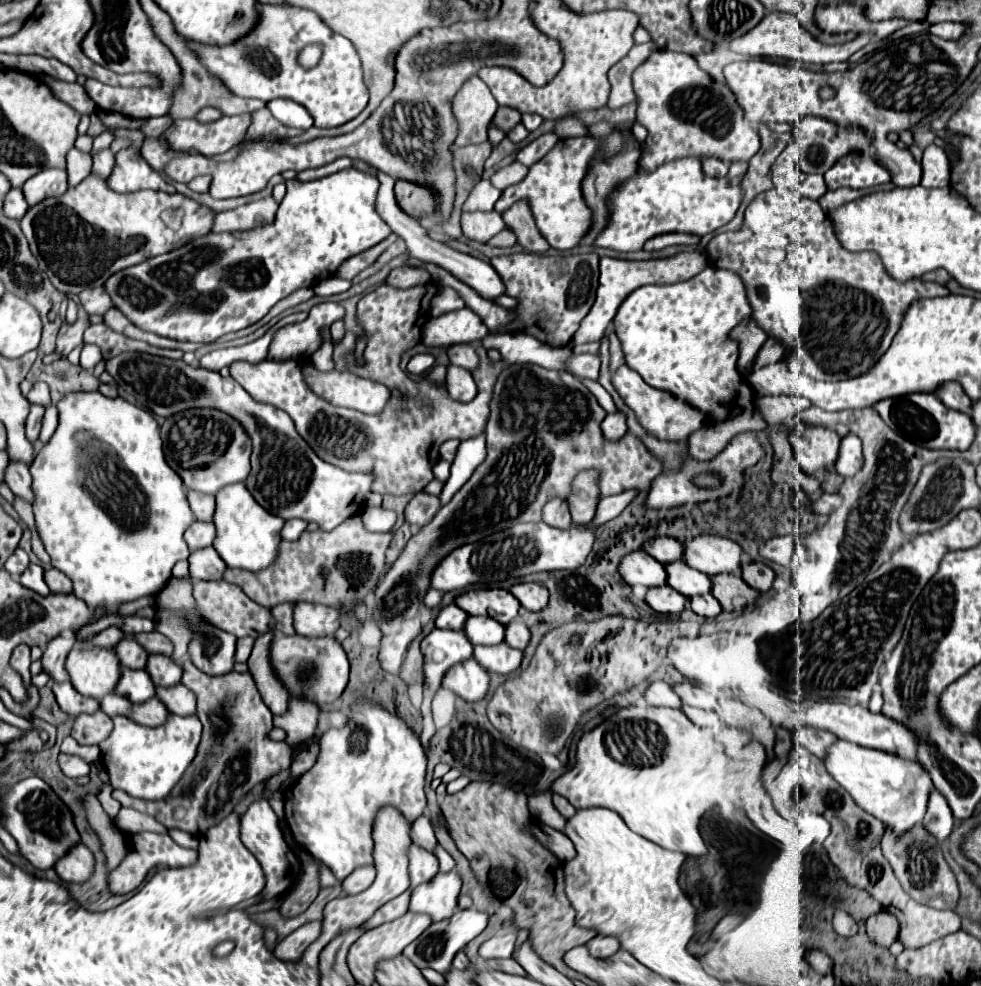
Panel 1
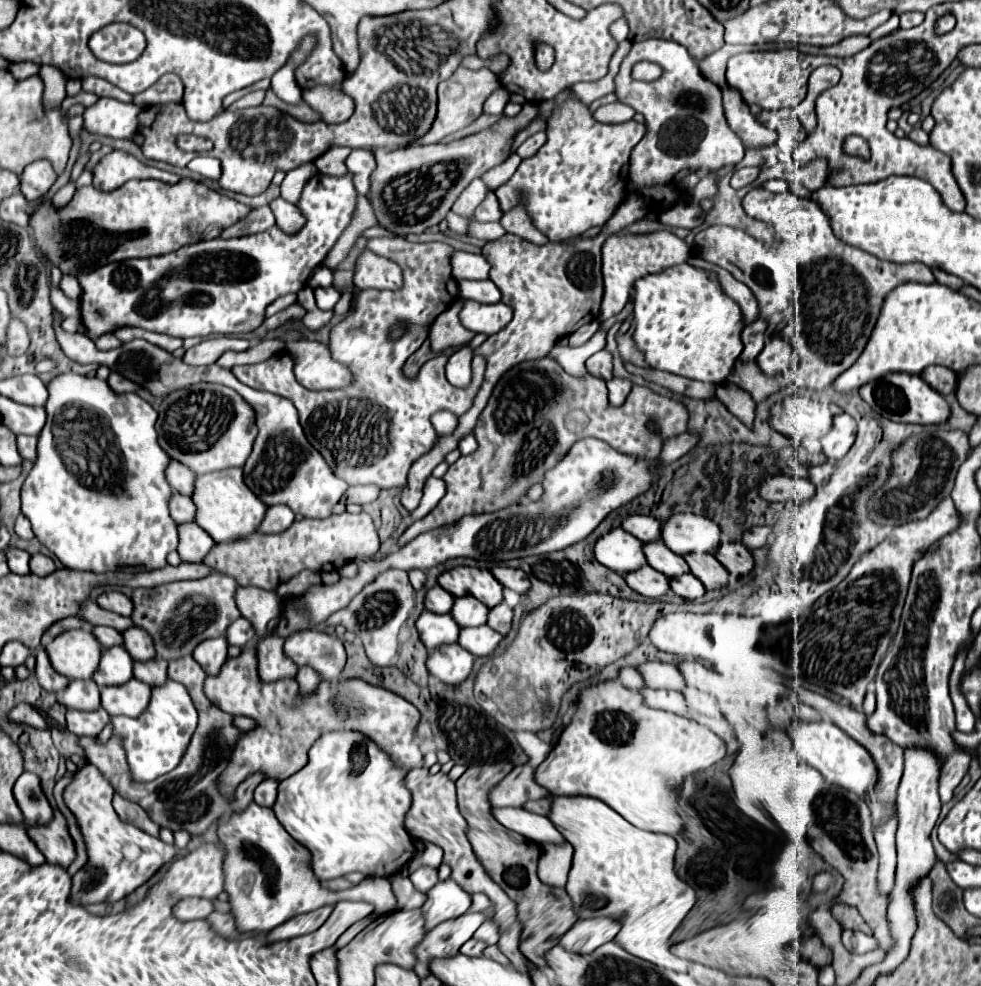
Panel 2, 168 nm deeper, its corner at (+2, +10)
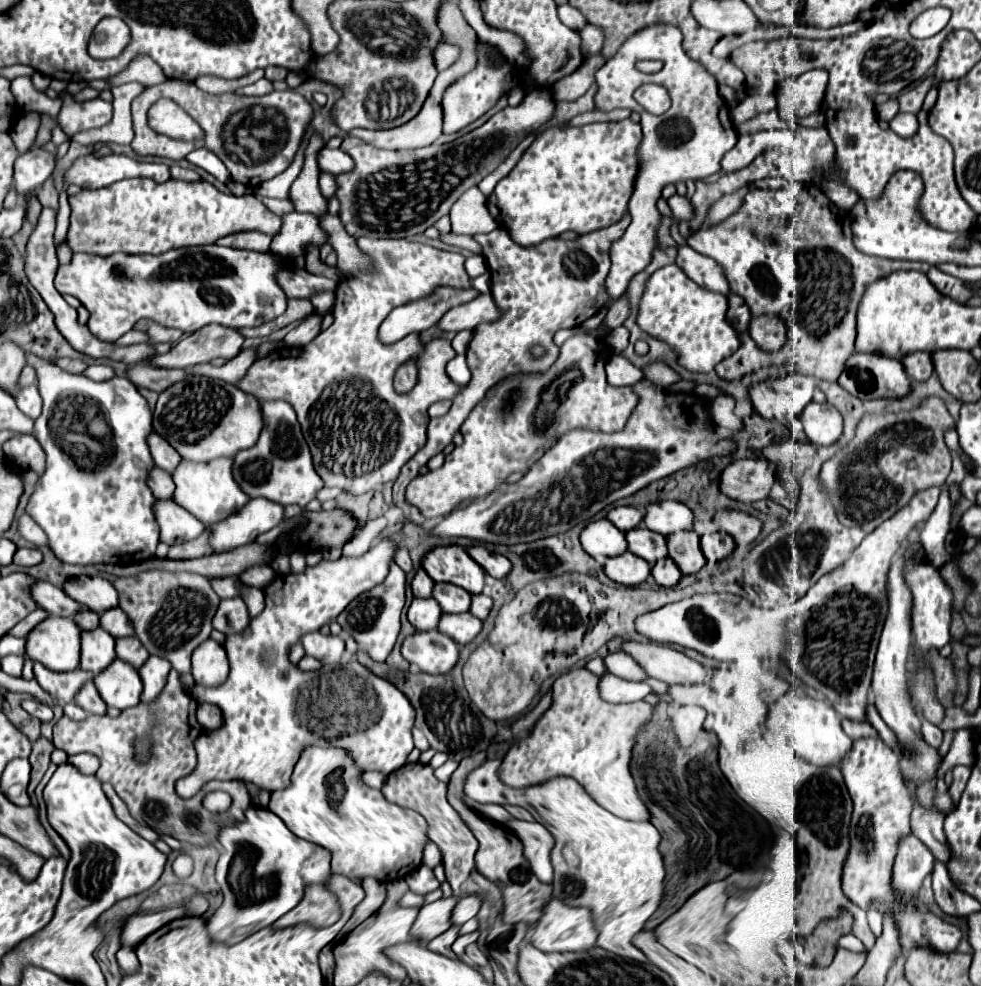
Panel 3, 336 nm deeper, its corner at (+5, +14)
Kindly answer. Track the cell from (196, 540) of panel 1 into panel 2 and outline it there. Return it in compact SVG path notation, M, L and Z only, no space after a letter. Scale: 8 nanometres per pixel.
M176 493L170 501L170 515L178 525L192 523L196 519L196 505L190 497L182 497L180 493Z

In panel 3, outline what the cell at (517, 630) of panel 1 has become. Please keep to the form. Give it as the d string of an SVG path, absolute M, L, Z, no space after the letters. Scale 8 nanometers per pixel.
M485 593L471 595L471 607L469 607L469 611L471 611L475 617L479 617L481 621L489 615L491 607L493 607L493 601L491 601L489 595L485 595Z

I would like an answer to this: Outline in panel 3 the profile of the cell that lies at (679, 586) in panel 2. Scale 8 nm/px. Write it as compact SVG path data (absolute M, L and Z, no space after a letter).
M665 557L665 559L659 559L651 567L651 577L661 587L675 587L679 583L679 579L681 579L681 573L679 573L679 567L669 557Z

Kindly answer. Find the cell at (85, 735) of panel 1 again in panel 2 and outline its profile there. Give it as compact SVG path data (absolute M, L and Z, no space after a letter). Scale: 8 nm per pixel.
M104 707L96 711L76 711L68 709L66 713L66 727L70 733L78 737L96 737L110 721L110 715Z

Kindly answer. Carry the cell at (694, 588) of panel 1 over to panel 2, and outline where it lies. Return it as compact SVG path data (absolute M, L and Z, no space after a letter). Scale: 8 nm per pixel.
M654 541L654 545L644 545L644 553L648 557L648 565L664 573L668 579L680 577L690 571L688 563L676 553L672 553L664 541Z

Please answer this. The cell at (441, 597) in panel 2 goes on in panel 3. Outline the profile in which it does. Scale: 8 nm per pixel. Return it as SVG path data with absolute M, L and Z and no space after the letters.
M417 569L413 581L411 581L411 591L415 597L431 597L431 589L433 589L433 581L431 577L423 571L423 569Z

